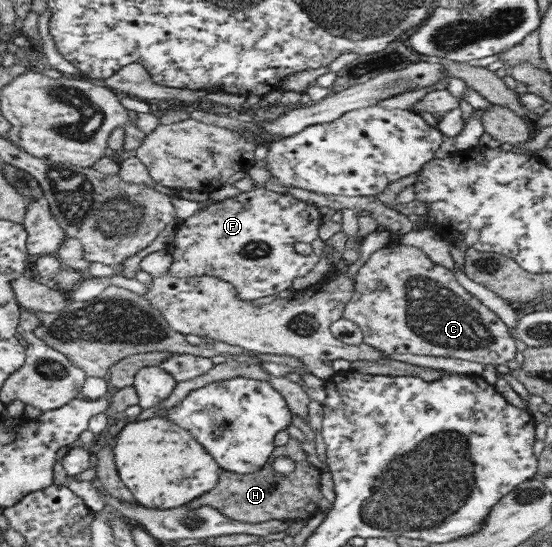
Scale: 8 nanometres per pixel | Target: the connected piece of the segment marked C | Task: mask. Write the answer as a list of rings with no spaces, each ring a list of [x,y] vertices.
[[[393,242],[384,247],[375,250],[369,255],[366,263],[359,268],[356,276],[355,294],[349,301],[343,315],[346,319],[351,319],[357,323],[364,332],[364,341],[366,345],[373,347],[381,353],[412,353],[412,355],[430,355],[430,357],[454,357],[454,359],[464,359],[464,361],[474,361],[474,363],[482,363],[482,365],[505,365],[511,359],[514,359],[514,339],[510,337],[506,324],[504,324],[494,312],[488,307],[480,303],[476,297],[472,296],[468,291],[464,290],[456,280],[454,280],[453,270],[435,265],[422,253],[418,248],[402,245]]]

